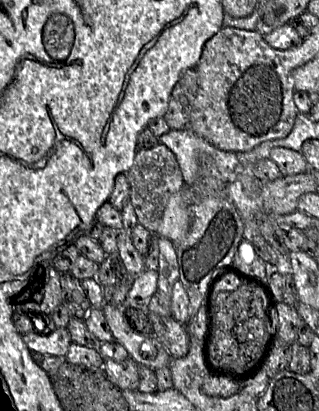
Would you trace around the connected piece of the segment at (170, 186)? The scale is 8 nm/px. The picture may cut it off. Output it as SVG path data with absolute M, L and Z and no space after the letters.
M160 142L149 149L138 149L133 165L126 171L126 177L129 183L129 201L134 207L138 223L152 234L156 233L169 199L185 187L175 154Z

